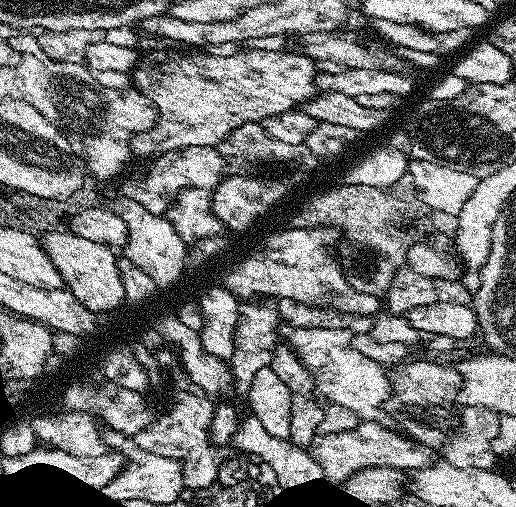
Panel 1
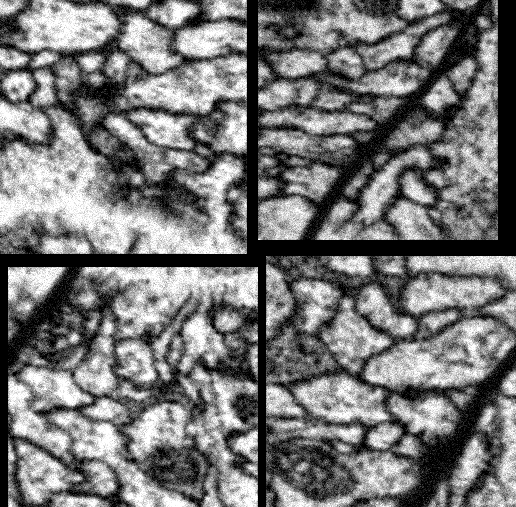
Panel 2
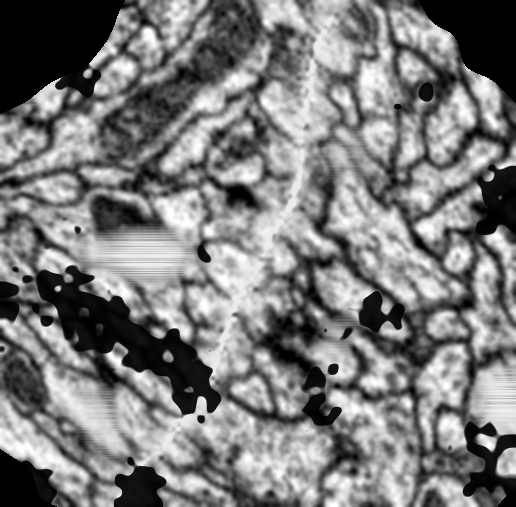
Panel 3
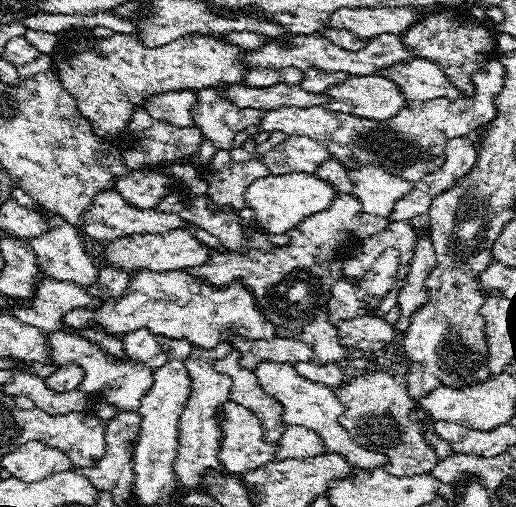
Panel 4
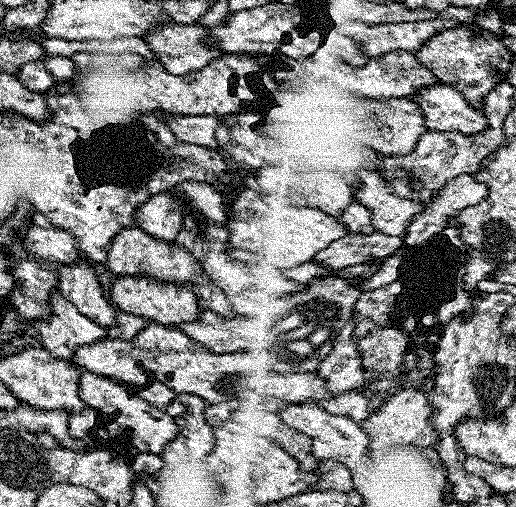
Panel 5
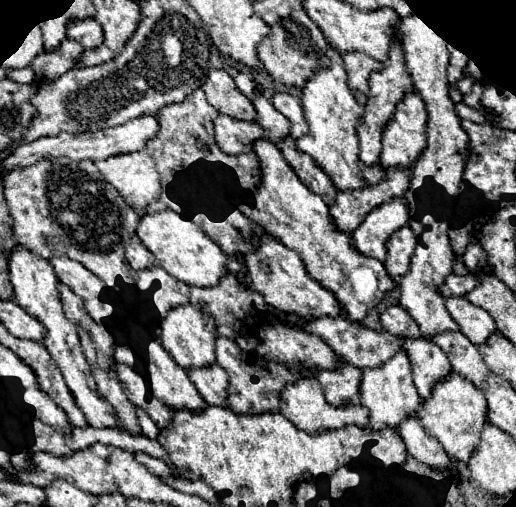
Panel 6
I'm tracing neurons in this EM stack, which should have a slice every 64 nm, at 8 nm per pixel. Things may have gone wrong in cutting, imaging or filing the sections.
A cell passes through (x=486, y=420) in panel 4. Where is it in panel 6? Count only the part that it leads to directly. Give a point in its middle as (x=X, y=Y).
(x=227, y=15)

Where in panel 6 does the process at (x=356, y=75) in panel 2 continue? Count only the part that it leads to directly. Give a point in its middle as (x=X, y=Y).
(x=22, y=324)

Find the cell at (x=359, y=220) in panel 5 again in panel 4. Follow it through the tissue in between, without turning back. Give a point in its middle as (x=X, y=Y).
(x=336, y=175)

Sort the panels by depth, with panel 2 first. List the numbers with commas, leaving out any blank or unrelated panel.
2, 5, 4, 3, 1, 6

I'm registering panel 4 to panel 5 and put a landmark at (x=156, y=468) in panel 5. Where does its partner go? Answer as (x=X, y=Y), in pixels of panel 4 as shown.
(x=132, y=426)

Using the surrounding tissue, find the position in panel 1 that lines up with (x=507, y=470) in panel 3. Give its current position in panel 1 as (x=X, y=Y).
(x=49, y=243)

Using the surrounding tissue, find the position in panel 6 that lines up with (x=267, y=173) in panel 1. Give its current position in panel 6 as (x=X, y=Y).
(x=264, y=360)

